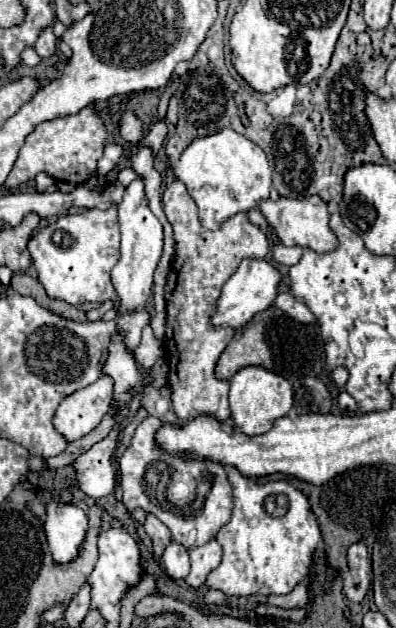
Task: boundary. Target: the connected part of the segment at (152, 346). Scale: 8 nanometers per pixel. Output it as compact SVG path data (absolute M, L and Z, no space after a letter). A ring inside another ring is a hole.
M147 325L143 329L143 339L139 343L139 347L133 351L135 353L135 359L145 367L145 369L151 369L153 363L163 355L163 341L155 339L151 327Z

